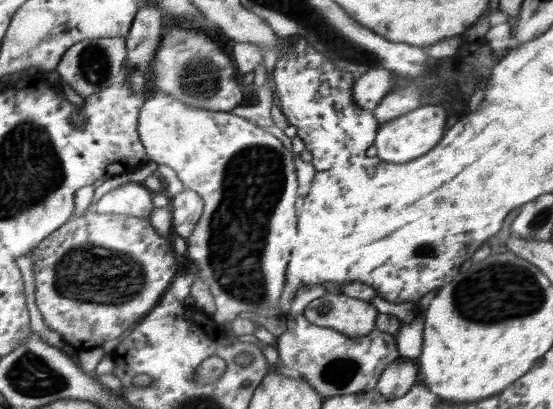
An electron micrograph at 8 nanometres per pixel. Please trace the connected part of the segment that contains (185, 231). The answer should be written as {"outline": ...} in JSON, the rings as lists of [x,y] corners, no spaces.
{"outline":[[[184,188],[171,198],[172,225],[178,236],[187,239],[192,235],[198,219],[202,216],[203,208],[204,202],[201,196],[190,189]]]}

